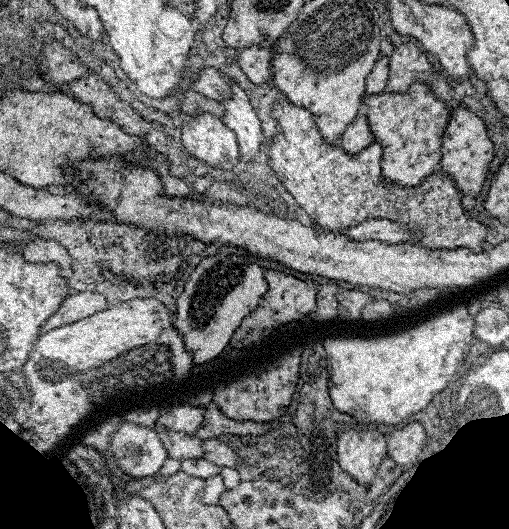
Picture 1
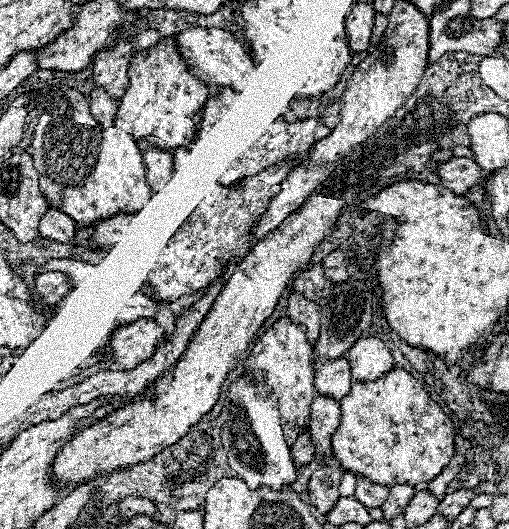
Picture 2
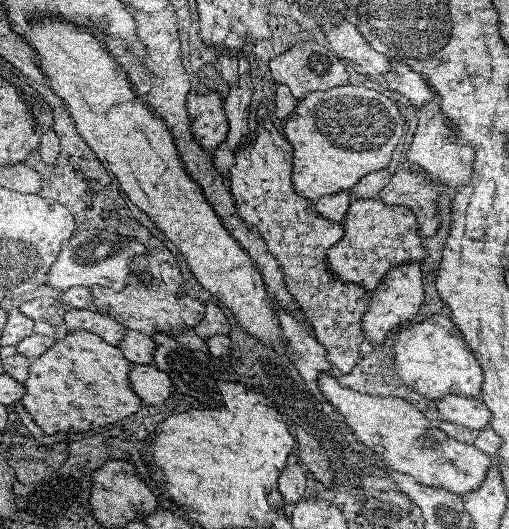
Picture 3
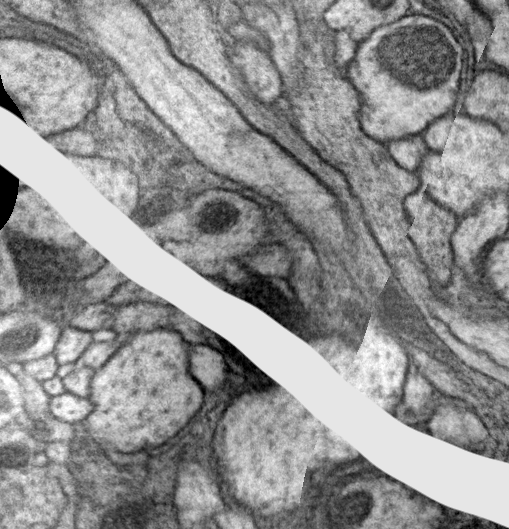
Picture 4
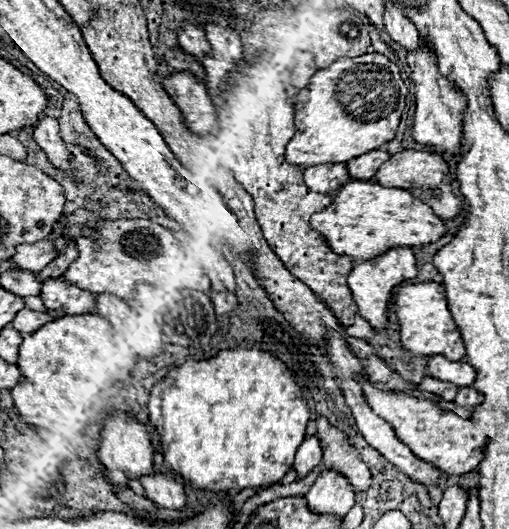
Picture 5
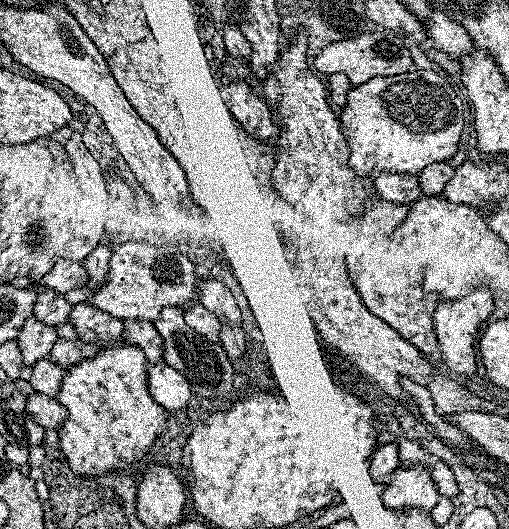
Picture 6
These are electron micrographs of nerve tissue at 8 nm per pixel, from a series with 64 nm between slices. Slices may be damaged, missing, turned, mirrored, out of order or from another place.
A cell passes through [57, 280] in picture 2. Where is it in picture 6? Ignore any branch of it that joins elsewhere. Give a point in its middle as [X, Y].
[239, 47]

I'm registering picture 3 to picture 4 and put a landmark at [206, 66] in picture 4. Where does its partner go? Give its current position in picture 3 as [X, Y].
[165, 104]

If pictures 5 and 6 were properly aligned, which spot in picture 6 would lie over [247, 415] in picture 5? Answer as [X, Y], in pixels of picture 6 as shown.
[276, 463]

